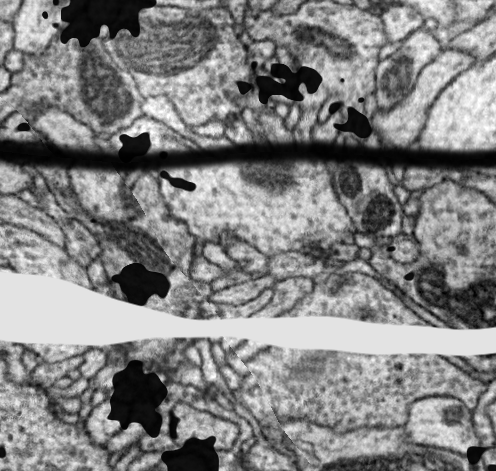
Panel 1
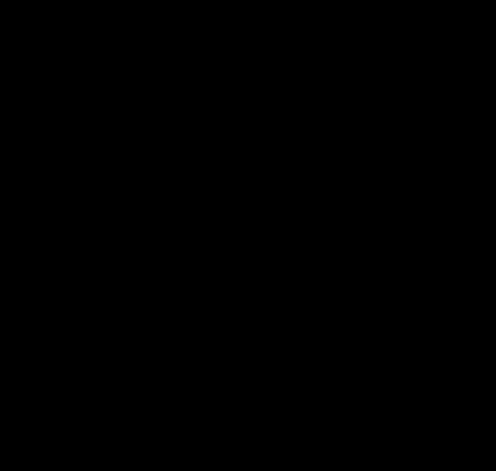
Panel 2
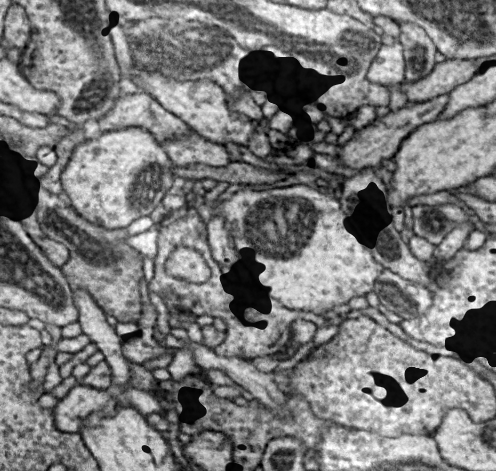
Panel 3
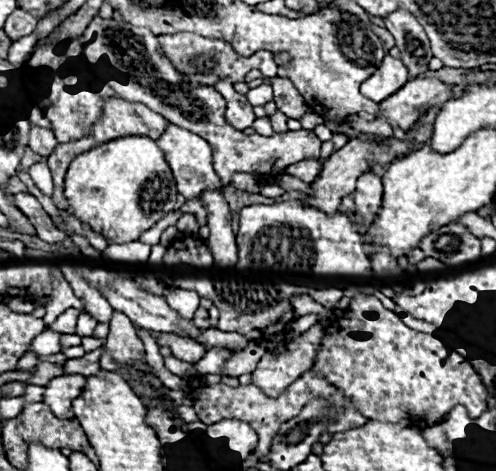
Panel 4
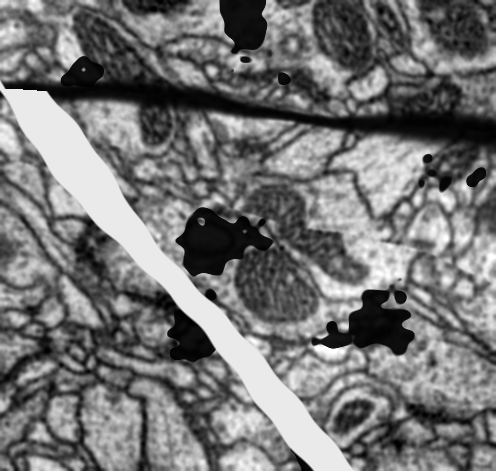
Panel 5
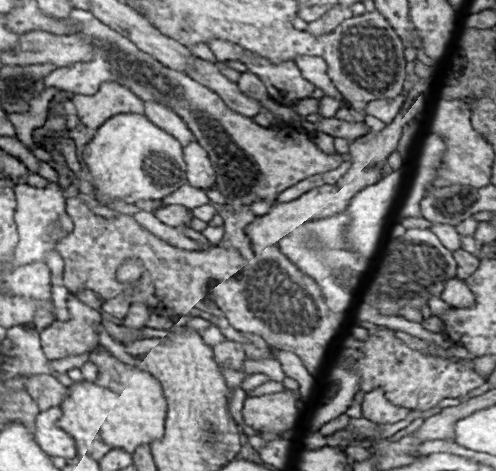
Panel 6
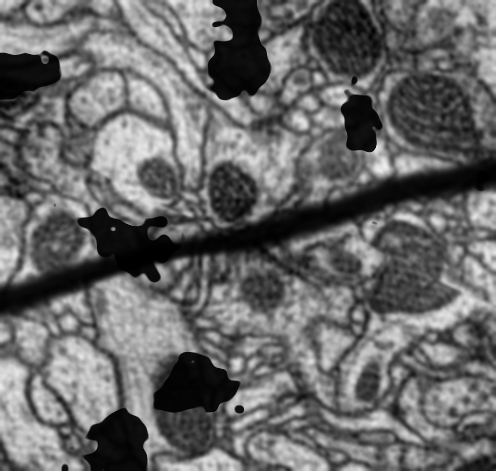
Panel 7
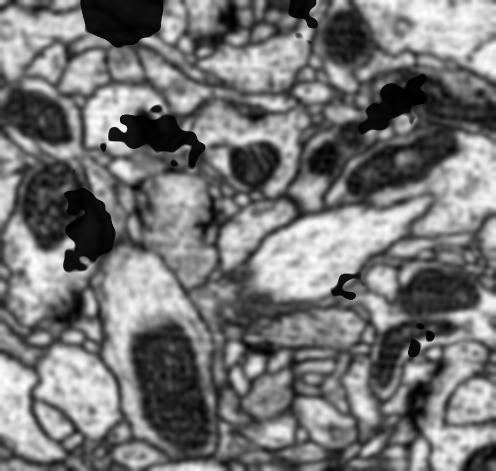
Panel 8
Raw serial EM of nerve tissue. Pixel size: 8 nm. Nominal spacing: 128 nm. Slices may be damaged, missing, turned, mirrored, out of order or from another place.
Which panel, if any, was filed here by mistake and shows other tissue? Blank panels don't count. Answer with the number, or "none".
none

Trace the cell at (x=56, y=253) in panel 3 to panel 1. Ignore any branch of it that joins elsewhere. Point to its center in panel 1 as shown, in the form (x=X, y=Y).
(x=9, y=209)

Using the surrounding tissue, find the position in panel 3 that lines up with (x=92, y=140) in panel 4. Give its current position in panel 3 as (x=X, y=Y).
(x=91, y=122)

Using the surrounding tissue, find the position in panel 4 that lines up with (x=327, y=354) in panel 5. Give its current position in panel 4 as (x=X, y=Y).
(x=298, y=350)

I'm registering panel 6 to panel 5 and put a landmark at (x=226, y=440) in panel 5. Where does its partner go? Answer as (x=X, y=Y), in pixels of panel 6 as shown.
(x=253, y=428)

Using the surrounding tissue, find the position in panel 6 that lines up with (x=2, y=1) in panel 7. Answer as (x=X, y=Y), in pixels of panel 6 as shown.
(x=5, y=2)

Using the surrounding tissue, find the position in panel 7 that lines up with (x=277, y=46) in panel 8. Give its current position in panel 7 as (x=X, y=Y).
(x=282, y=45)

